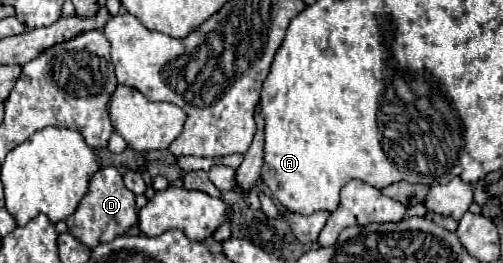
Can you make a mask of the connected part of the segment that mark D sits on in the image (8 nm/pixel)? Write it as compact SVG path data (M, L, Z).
M103 167L93 175L87 195L81 199L77 211L67 217L69 233L73 233L87 247L111 243L111 239L125 235L135 223L137 223L135 195L123 185L123 177L115 167Z

